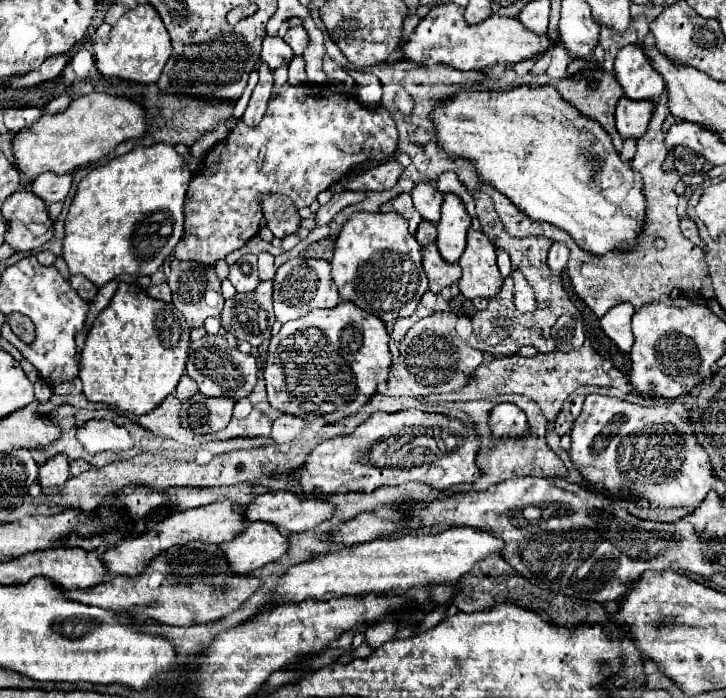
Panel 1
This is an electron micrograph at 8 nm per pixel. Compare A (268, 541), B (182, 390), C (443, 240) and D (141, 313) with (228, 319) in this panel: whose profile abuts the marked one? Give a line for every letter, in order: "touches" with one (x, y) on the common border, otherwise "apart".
A: apart
B: apart
C: apart
D: apart

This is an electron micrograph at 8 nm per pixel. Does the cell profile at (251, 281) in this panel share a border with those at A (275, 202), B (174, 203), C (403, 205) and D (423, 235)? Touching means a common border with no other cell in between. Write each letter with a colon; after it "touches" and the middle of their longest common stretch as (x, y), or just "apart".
A: apart
B: apart
C: apart
D: apart

